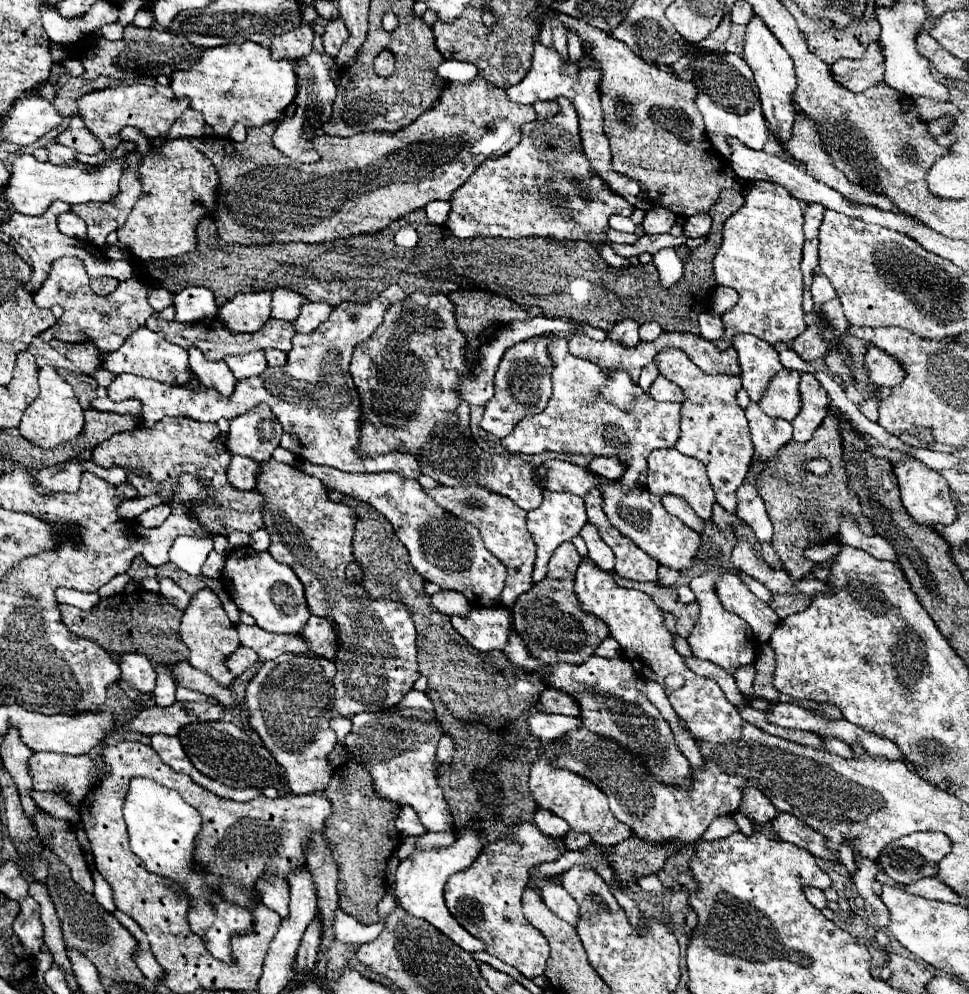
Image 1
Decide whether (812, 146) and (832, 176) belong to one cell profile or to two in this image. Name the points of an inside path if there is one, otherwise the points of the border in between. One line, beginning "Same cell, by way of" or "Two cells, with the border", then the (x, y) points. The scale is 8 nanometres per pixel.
Same cell, by way of (815, 163)

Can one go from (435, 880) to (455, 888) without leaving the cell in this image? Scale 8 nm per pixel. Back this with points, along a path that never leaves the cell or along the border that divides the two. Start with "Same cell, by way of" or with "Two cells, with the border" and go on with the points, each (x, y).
Two cells, with the border (483, 847), (476, 860), (464, 872), (452, 875), (444, 888), (444, 898), (452, 916), (454, 916), (462, 928), (470, 932), (473, 937), (478, 938)

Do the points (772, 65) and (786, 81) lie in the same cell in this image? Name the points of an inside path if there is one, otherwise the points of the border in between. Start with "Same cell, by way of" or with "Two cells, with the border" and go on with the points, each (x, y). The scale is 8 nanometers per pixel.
Same cell, by way of (773, 76)

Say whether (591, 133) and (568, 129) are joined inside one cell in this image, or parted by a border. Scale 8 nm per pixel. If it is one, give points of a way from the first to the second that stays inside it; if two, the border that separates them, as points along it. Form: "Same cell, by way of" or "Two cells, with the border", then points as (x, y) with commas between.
Two cells, with the border (570, 102), (572, 102), (573, 107), (576, 109), (577, 115), (579, 115), (581, 141), (584, 152), (586, 156), (589, 156), (590, 161)

